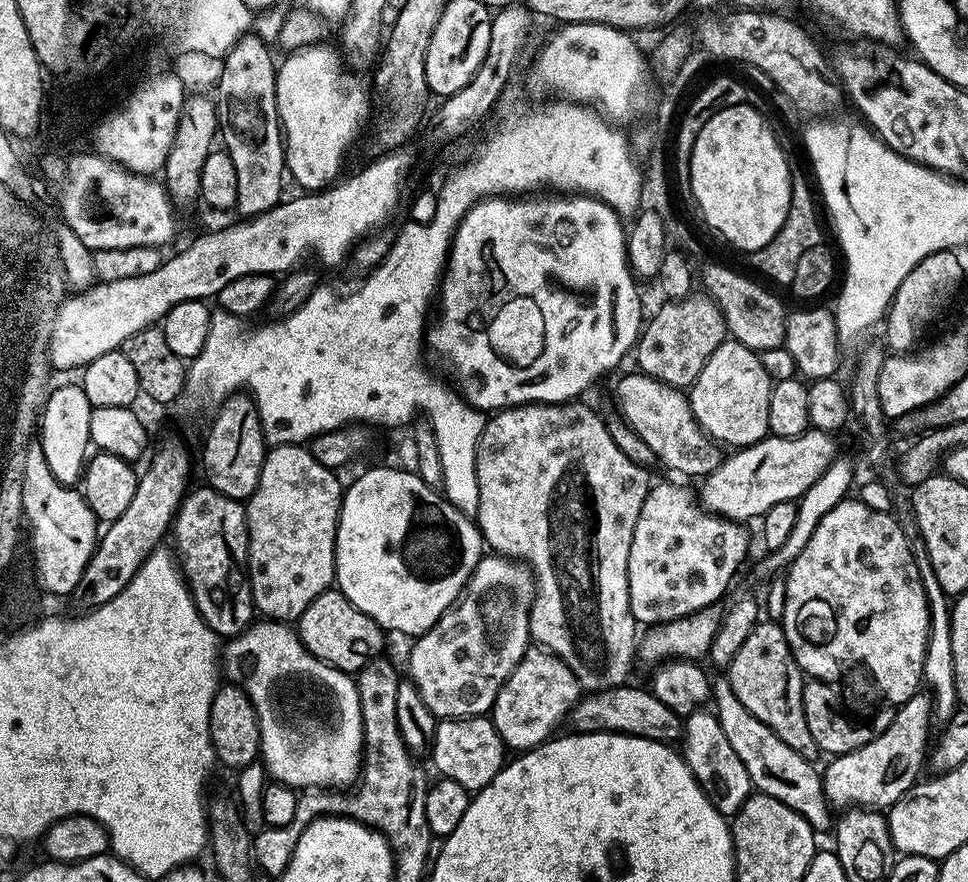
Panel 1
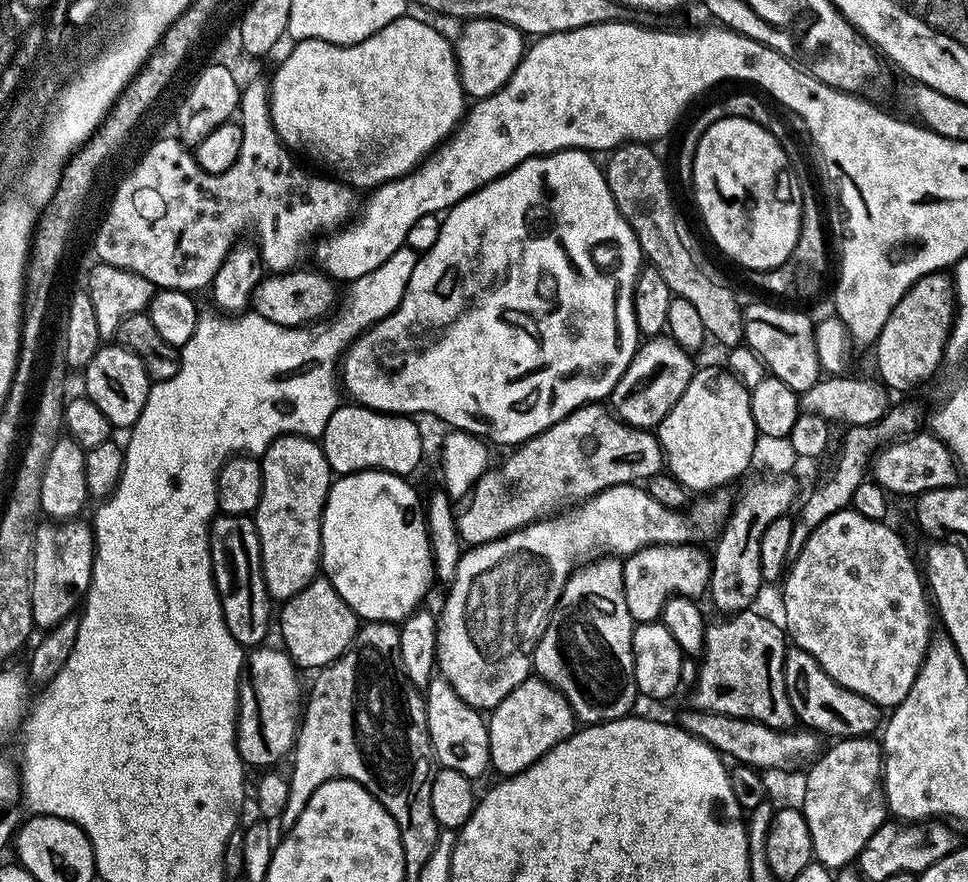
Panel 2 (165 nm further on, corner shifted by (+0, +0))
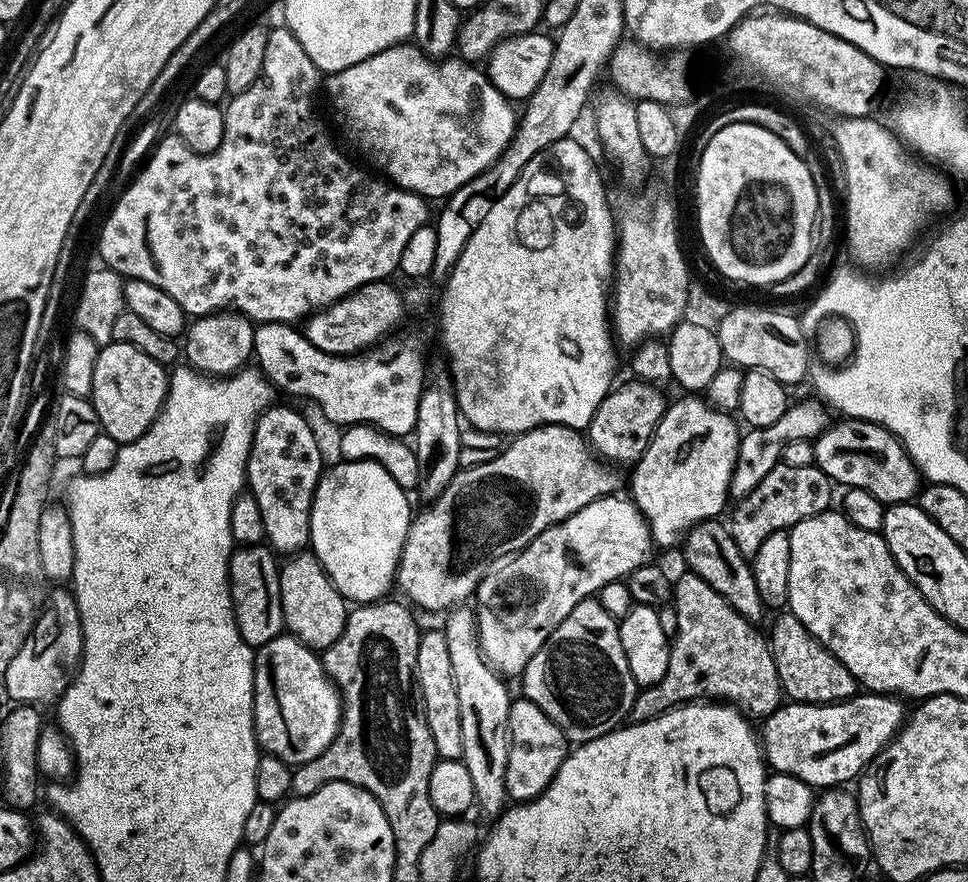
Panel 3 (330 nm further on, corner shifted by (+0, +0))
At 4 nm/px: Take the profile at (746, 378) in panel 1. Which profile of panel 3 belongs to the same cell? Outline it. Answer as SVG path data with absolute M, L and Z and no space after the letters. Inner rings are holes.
M696 394L681 397L669 403L650 446L631 469L630 498L644 515L653 541L664 548L677 547L694 525L721 515L724 503L730 500L728 487L742 435L741 425L729 413L713 408L707 399Z

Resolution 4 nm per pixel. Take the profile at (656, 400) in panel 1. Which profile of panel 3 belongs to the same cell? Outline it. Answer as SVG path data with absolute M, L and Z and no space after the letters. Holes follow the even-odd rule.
M543 424L541 428L531 428L509 440L512 441L505 446L504 452L503 448L497 451L490 462L461 467L440 496L431 501L428 509L421 516L419 513L408 527L400 565L396 567L396 584L417 609L444 614L471 601L476 595L476 587L493 565L521 552L551 524L570 518L570 514L582 510L582 506L613 495L619 489L616 488L620 484L620 476L616 473L619 471L597 456L577 429L564 424Z

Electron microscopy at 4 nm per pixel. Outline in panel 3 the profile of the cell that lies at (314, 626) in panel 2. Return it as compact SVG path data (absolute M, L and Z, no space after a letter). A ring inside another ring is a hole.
M305 550L289 555L280 564L280 597L285 629L307 648L329 648L342 634L350 611L344 596L332 584L315 552Z

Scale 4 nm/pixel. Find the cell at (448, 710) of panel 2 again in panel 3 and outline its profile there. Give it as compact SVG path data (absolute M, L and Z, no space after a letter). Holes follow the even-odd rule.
M425 631L420 638L416 655L416 687L424 704L426 726L434 738L437 757L441 760L458 760L462 754L462 721L458 711L458 690L454 690L454 670L450 666L450 649L446 646L443 631Z

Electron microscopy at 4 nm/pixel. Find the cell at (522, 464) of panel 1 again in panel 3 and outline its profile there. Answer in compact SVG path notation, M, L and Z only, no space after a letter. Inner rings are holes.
M596 598L578 602L578 606L574 606L574 610L566 614L566 618L562 618L560 625L549 634L538 650L538 654L530 658L522 673L523 680L523 699L532 700L534 706L544 711L573 745L584 744L621 727L629 719L638 691L638 685L630 674L630 666L626 666L617 617L611 616Z

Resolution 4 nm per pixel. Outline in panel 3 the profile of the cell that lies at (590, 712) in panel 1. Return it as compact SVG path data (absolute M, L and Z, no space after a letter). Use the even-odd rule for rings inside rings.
M867 690L861 691L859 694L852 697L851 700L839 700L833 704L798 704L795 702L781 703L779 708L775 708L769 716L763 717L762 723L758 728L758 739L761 748L764 749L764 759L767 767L772 772L785 772L794 778L798 778L802 782L806 782L813 790L827 790L829 788L839 788L841 786L848 786L848 783L855 781L857 777L863 773L867 768L868 763L881 752L888 743L895 738L897 732L904 727L906 719L906 707L904 708L905 701L899 696L885 696L882 692L869 692Z

